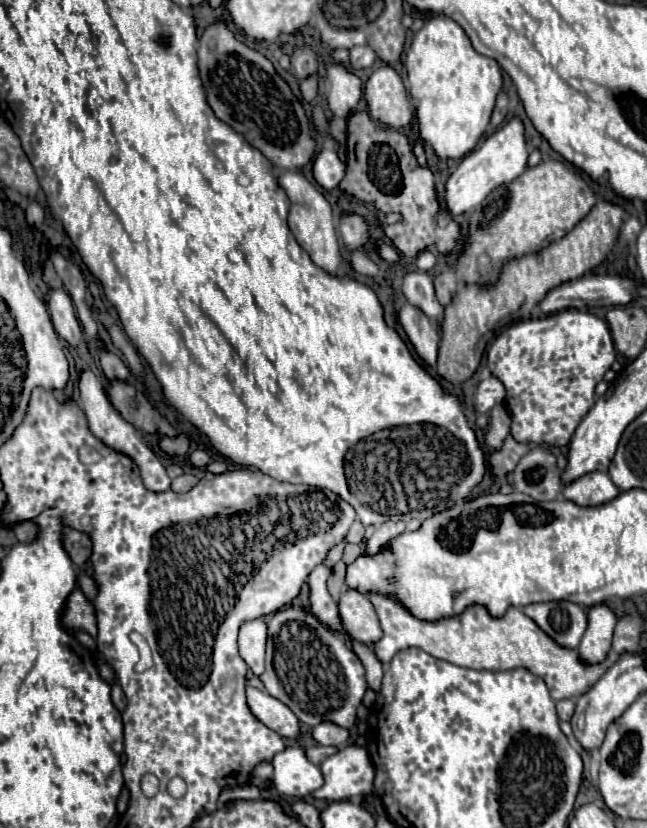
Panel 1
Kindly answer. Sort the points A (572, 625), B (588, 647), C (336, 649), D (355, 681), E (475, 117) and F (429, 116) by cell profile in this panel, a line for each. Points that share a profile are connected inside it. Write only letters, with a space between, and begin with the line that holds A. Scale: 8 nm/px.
A
B
C D
E F

